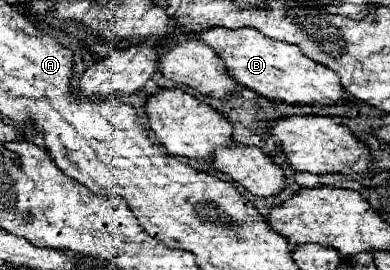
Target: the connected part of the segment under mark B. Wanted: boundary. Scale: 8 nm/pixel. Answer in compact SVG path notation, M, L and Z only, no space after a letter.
M216 27L198 33L198 37L226 61L230 75L240 85L256 91L266 99L282 101L290 105L314 105L314 107L352 103L352 97L344 91L340 83L340 77L336 77L332 69L308 59L296 45L268 39L252 27L234 29L234 31Z

